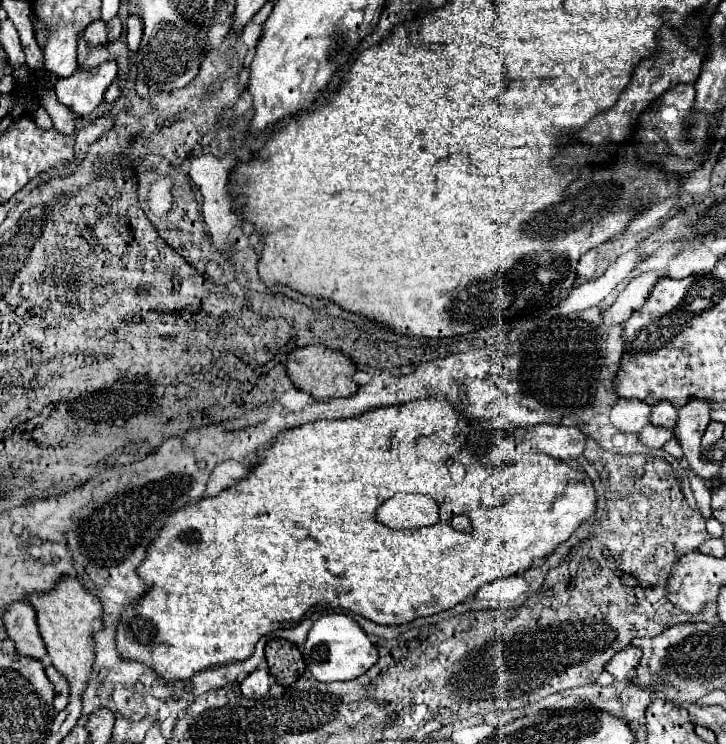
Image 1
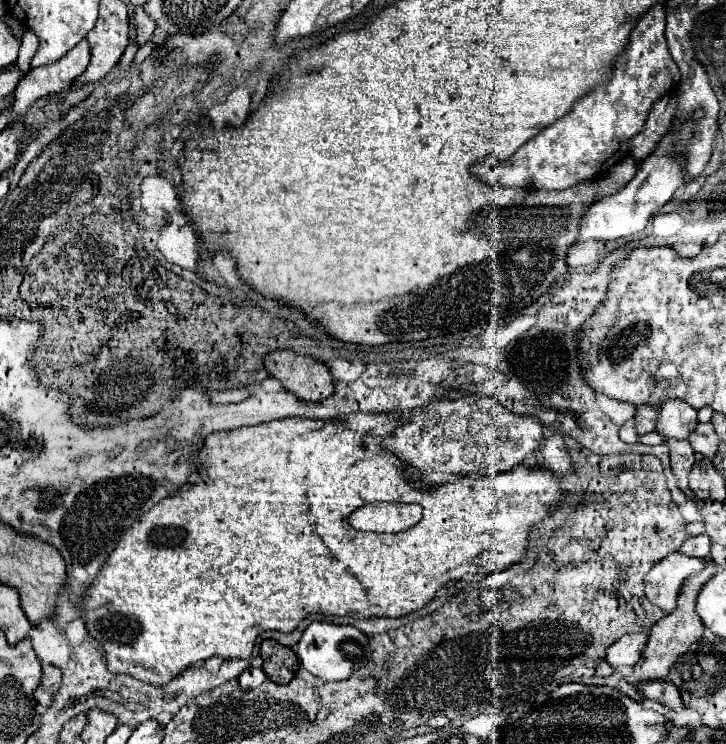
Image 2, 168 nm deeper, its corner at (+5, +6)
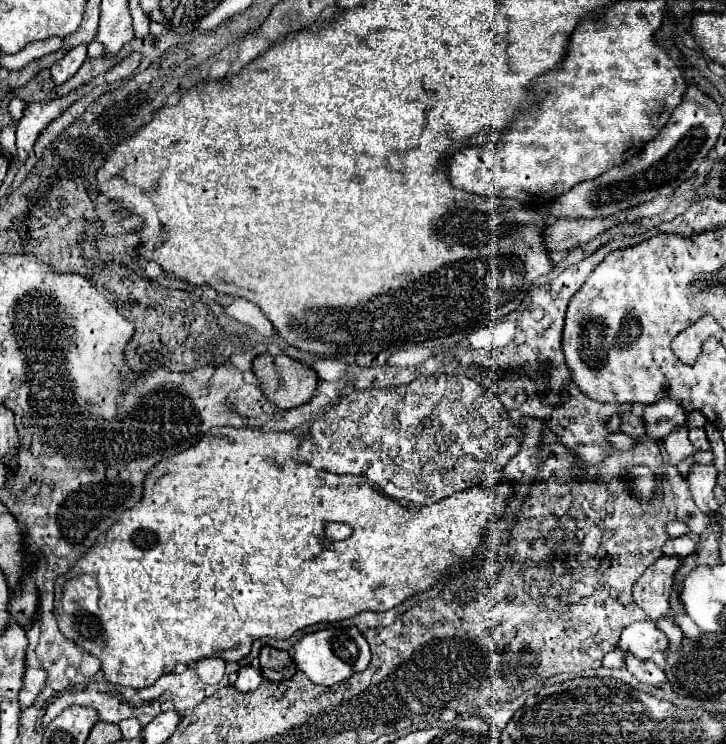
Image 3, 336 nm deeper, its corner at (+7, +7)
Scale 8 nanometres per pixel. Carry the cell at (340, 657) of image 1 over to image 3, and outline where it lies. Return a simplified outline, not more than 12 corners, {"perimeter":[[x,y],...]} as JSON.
{"perimeter":[[357,627],[307,633],[293,661],[325,687],[365,671]]}

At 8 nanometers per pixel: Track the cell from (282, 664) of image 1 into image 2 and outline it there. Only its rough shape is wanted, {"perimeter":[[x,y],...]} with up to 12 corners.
{"perimeter":[[261,642],[265,674],[287,684],[299,670],[295,652]]}

